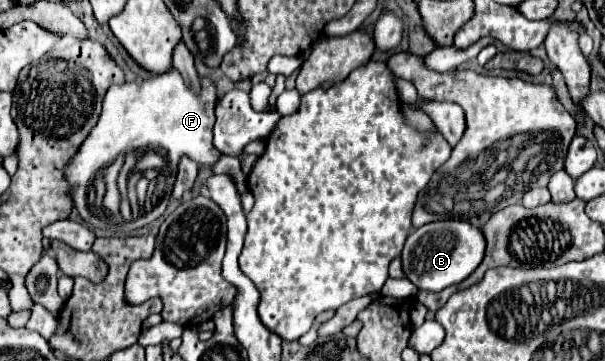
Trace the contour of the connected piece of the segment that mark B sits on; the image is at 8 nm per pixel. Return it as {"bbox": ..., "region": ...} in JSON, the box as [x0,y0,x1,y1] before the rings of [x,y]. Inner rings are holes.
{"bbox":[401,220,485,292],"region":[[[441,220],[425,224],[413,230],[401,252],[401,264],[405,278],[409,278],[419,290],[441,292],[451,284],[463,282],[483,260],[485,238],[481,228],[461,220]]]}

